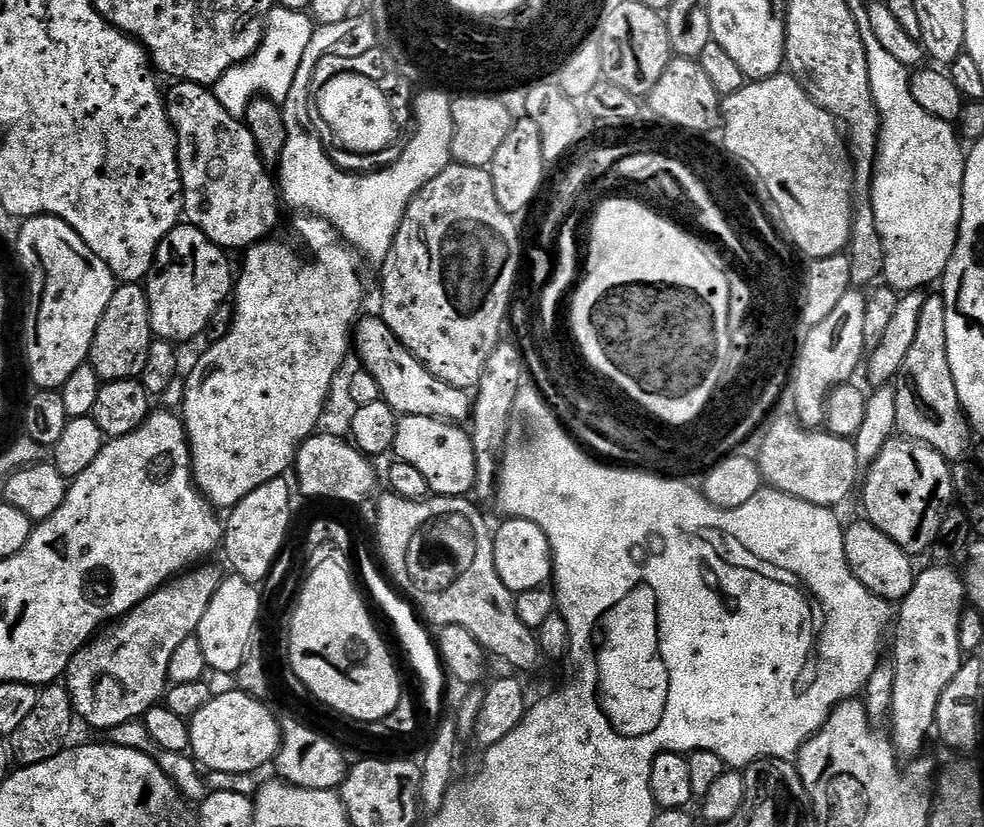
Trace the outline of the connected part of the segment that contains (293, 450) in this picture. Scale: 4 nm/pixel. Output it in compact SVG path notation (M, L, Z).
M305 215L300 218L296 228L300 231L301 238L312 247L312 260L303 260L294 249L287 248L284 244L275 244L275 239L272 238L247 249L243 253L244 265L241 266L240 272L238 268L238 275L234 280L234 311L230 334L226 334L222 342L208 344L200 356L200 361L193 366L192 373L186 376L182 419L188 435L188 449L192 452L192 483L217 510L231 510L235 504L242 502L242 498L246 498L246 494L258 490L258 486L266 486L266 482L281 479L285 475L284 471L287 468L289 471L295 465L300 447L321 427L320 419L324 416L324 407L328 404L332 383L335 382L344 359L350 356L350 330L355 329L356 322L362 315L360 307L364 304L364 280L360 277L359 266L356 265L357 253L340 239L335 228L316 216Z

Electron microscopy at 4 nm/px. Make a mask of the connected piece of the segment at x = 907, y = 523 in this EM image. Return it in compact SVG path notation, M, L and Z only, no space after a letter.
M893 438L890 443L884 447L882 454L878 454L878 458L868 469L866 469L866 475L862 480L862 488L864 484L864 512L863 515L866 519L871 522L874 526L878 526L878 530L882 530L882 534L886 538L890 538L890 542L894 542L903 552L908 553L909 556L916 558L919 557L919 552L927 553L931 549L932 543L938 538L940 533L940 527L944 521L944 515L950 510L948 503L953 503L954 500L954 489L952 486L952 469L953 465L949 461L945 460L943 456L939 456L933 448L926 448L923 444L915 444L913 440L905 440L903 438Z

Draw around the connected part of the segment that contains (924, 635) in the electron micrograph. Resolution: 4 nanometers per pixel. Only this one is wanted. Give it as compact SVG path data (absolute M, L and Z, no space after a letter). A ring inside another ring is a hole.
M928 566L916 577L914 586L906 598L899 601L900 621L895 621L892 635L894 634L894 654L892 661L895 666L894 698L889 712L890 739L896 756L904 762L912 762L921 755L924 743L928 735L933 735L936 727L936 711L938 710L938 698L954 674L958 674L962 663L962 653L958 646L958 626L960 615L966 607L966 589L959 571L951 572L948 566Z

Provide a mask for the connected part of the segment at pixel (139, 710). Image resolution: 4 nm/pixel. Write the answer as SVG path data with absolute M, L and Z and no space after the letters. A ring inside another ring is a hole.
M207 564L173 576L167 584L138 602L138 606L131 608L119 622L105 627L74 654L74 658L68 663L66 687L75 715L79 719L81 716L92 728L120 728L123 724L139 721L165 699L166 689L169 687L170 658L173 657L174 650L178 650L178 646L181 642L186 642L186 638L196 635L198 622L202 622L210 607L210 598L218 594L218 586L226 578L225 573L220 573L214 565Z

